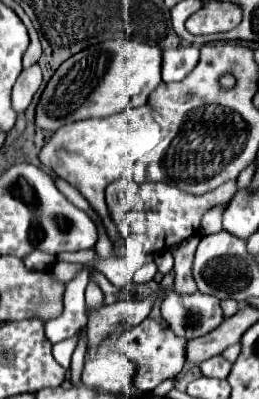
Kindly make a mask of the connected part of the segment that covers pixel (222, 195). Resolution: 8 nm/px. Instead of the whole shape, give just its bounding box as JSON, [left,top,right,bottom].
[121,181,237,253]

